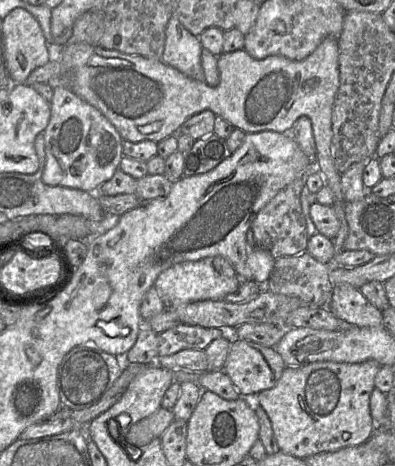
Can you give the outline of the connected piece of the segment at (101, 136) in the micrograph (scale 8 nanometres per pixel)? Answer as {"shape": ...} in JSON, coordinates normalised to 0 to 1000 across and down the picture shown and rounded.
{"shape":[[[175,187],[134,189],[127,255],[111,279],[114,361],[106,386],[124,399],[162,399],[248,416],[263,391],[278,386],[311,337],[311,298],[278,260],[241,230],[210,217]]]}

